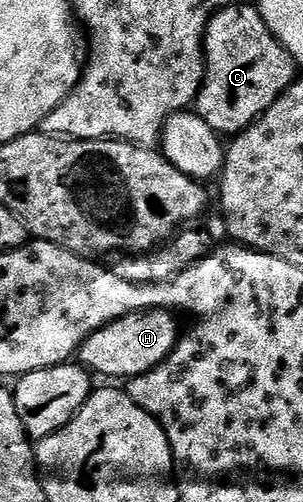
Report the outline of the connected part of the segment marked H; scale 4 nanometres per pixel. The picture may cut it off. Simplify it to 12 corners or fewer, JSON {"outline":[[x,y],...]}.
{"outline":[[137,310],[92,332],[81,365],[129,380],[178,344],[173,313]]}

